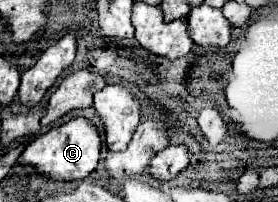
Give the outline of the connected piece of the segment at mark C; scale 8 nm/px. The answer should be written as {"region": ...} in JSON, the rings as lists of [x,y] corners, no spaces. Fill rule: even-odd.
{"region":[[[74,118],[58,128],[52,128],[44,136],[36,138],[32,144],[28,144],[18,160],[22,166],[32,166],[38,176],[54,180],[54,182],[72,182],[82,180],[90,172],[96,170],[98,158],[100,158],[100,136],[98,130],[86,120],[86,118]]]}

